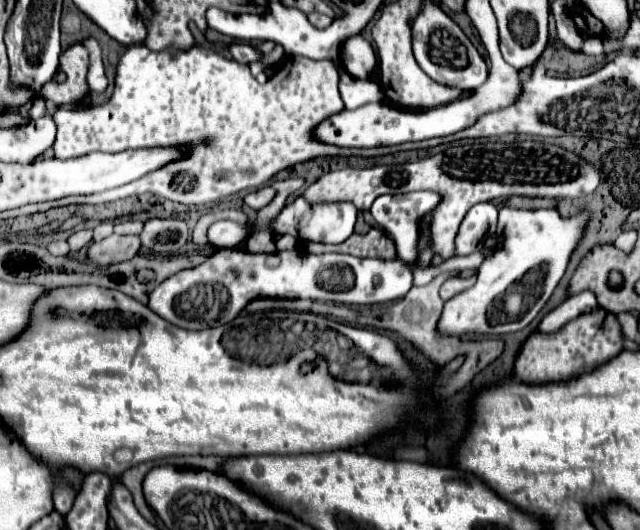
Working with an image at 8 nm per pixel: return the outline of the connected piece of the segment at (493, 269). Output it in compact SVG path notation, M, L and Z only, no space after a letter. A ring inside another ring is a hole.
M507 205L501 207L495 251L481 263L477 283L445 303L437 329L441 329L445 337L461 337L467 333L513 333L519 331L519 327L527 327L563 277L569 255L583 235L583 225L585 215L563 219L557 209L527 211ZM523 283L527 283L527 289ZM515 289L525 291L519 311L515 307L509 309L505 301Z

